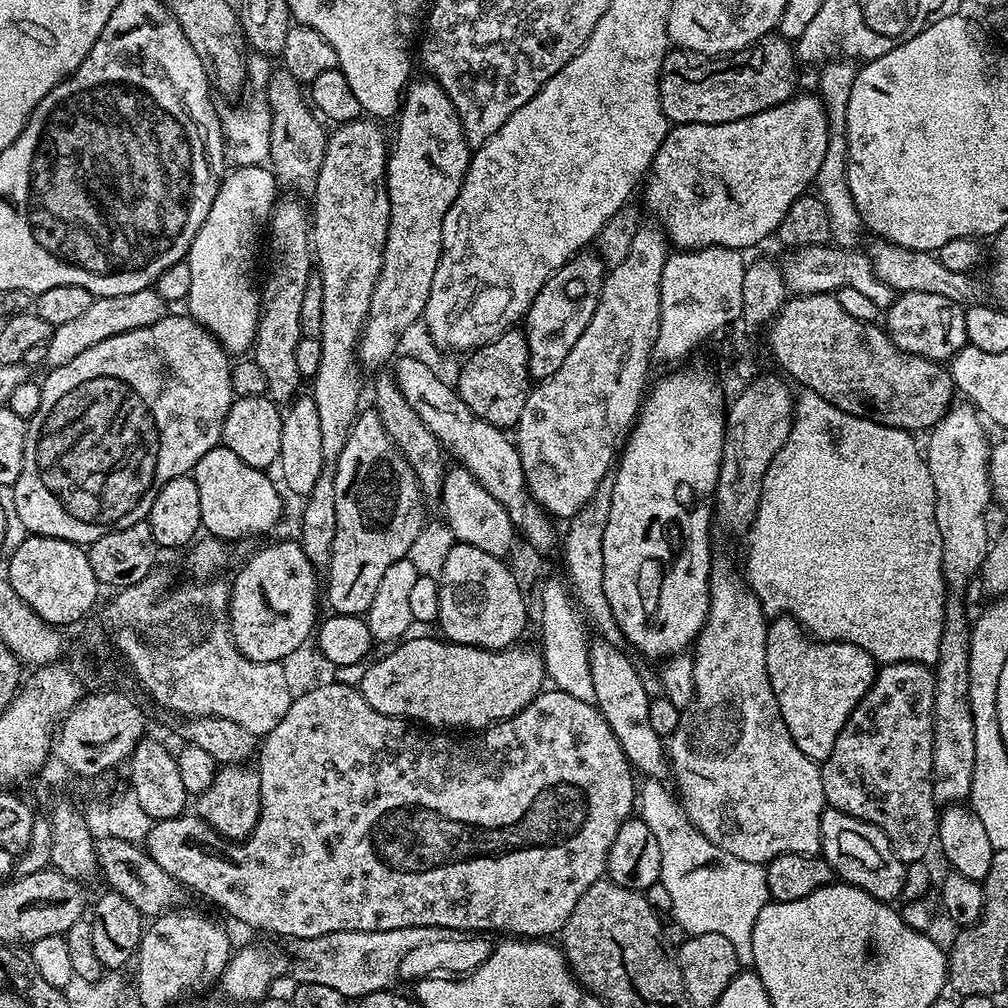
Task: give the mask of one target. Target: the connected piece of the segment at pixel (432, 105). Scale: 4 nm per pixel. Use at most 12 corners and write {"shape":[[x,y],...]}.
{"shape":[[413,79],[360,343],[380,368],[421,323],[468,178],[454,102]]}

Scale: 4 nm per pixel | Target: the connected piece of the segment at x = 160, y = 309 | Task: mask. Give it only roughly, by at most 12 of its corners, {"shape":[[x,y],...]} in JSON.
{"shape":[[155,287],[95,297],[53,327],[48,364],[75,365],[90,346],[154,326],[166,303]]}

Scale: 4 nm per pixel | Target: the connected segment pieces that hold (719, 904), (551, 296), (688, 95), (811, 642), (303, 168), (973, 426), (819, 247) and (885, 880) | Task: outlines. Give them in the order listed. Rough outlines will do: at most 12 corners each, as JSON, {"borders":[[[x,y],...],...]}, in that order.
{"borders":[[[658,778],[638,816],[662,850],[660,883],[688,936],[722,934],[741,969],[770,903],[766,867],[688,820]],[[585,250],[549,278],[522,331],[528,374],[550,378],[590,326],[604,285]],[[779,34],[660,71],[673,125],[734,122],[797,95]],[[769,623],[790,738],[823,762],[878,671],[871,654]],[[269,78],[268,164],[304,198],[316,191],[328,132],[300,81]],[[971,403],[927,433],[946,595],[932,793],[974,771],[964,595],[990,547],[990,439]],[[815,244],[787,253],[789,293],[849,287],[880,310],[894,299],[867,251]],[[825,807],[819,855],[876,900],[906,865],[878,826]]]}

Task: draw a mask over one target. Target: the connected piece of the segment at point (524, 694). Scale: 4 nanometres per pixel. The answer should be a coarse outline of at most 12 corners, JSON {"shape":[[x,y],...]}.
{"shape":[[401,639],[363,669],[378,714],[483,730],[545,687],[536,648]]}

